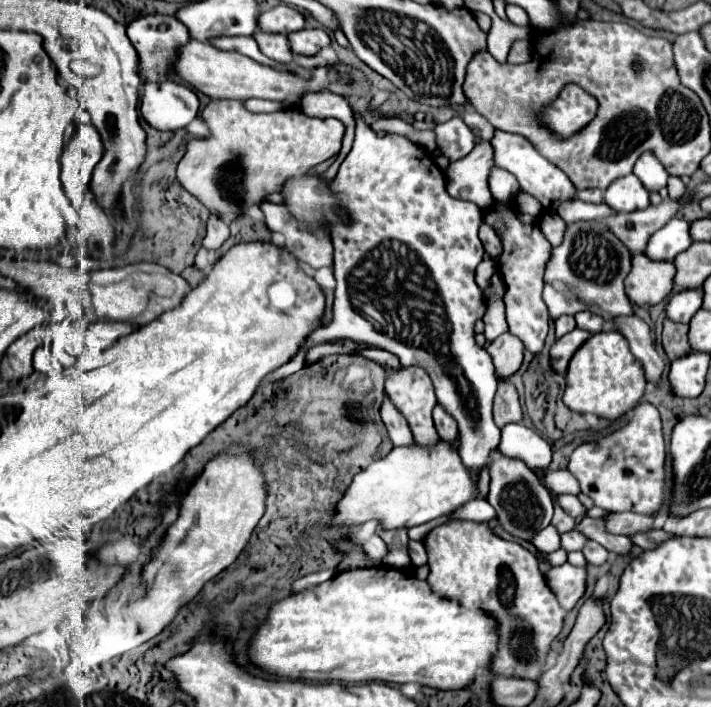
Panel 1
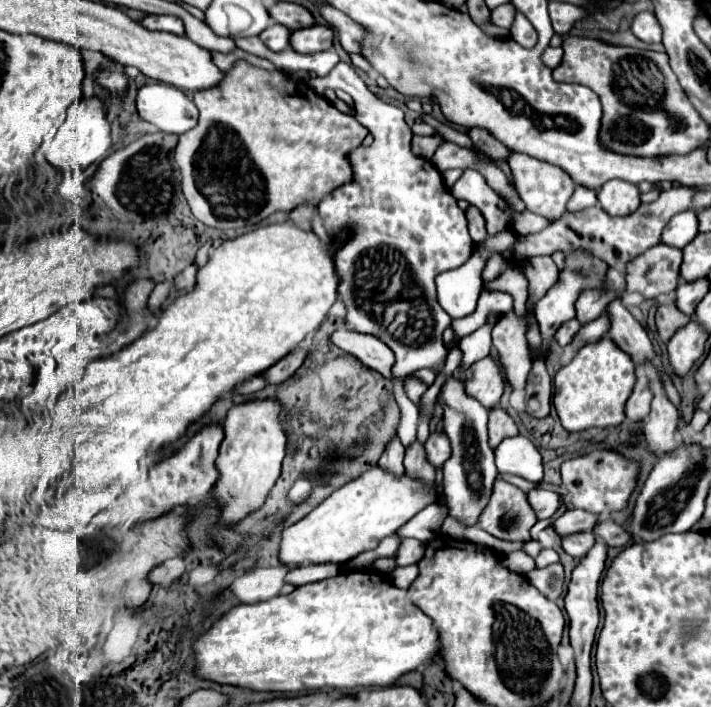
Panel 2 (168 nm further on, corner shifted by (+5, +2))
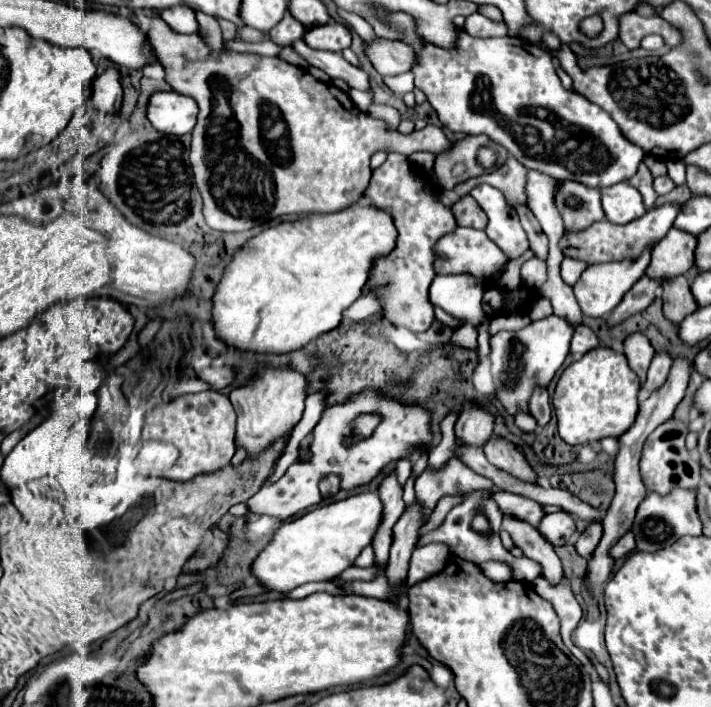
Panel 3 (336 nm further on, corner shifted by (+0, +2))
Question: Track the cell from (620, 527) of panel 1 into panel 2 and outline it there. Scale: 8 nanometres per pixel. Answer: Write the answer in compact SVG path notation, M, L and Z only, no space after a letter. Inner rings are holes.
M567 509L565 513L561 513L559 517L555 517L549 525L561 535L573 535L573 533L581 533L581 531L591 531L595 521L599 521L599 515L587 513L583 509Z

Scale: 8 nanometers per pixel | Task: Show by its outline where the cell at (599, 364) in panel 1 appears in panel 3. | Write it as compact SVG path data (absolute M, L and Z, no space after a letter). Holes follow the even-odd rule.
M604 345L588 351L562 371L552 397L560 437L568 445L582 445L608 435L622 435L636 419L638 391L640 379L630 369L624 353Z

